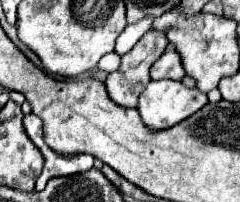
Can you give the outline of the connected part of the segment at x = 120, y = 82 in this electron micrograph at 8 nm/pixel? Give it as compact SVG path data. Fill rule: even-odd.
M147 31L137 45L121 57L121 67L107 75L105 87L109 97L121 107L137 107L137 97L151 81L149 69L167 47L165 33Z

